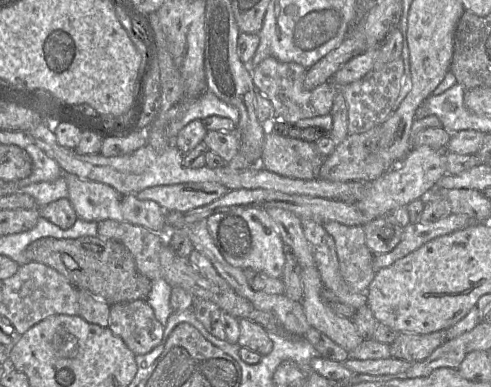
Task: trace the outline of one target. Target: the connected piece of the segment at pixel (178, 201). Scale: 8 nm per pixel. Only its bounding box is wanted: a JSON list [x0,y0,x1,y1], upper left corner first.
[136,182,229,212]

